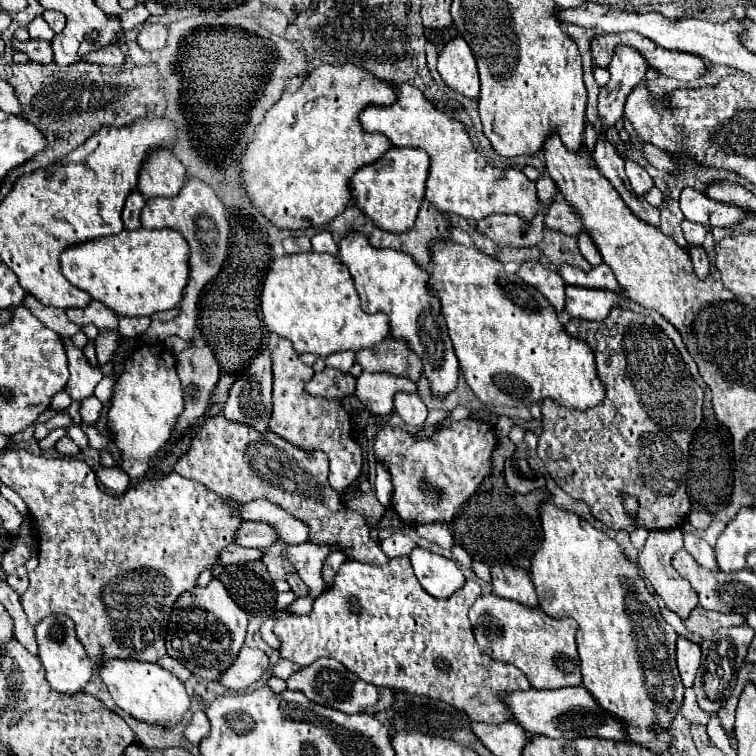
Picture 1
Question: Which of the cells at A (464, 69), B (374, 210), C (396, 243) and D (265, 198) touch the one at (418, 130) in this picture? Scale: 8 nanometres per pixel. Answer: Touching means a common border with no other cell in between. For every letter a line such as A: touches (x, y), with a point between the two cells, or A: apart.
A: apart
B: touches (428, 157)
C: touches (434, 206)
D: touches (382, 105)

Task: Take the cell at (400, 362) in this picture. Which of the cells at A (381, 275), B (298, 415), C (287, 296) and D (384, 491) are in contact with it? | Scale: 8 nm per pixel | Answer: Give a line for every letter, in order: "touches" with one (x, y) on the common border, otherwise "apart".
A: touches (410, 349)
B: apart
C: touches (372, 346)
D: apart

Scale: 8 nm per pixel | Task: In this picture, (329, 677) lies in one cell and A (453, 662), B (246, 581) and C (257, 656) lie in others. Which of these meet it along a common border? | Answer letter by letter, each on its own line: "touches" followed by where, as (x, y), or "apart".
A: touches (349, 670)
B: apart
C: apart

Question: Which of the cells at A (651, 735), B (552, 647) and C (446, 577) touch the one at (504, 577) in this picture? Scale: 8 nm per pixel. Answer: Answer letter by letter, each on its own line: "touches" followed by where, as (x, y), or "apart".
A: touches (534, 589)
B: touches (514, 600)
C: apart

